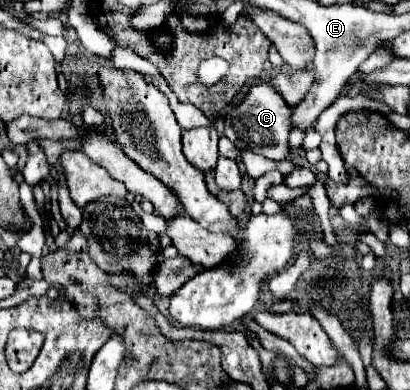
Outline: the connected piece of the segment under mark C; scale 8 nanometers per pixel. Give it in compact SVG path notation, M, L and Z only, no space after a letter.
M267 83L253 85L245 95L245 99L235 107L233 115L227 115L223 119L225 137L233 141L235 147L239 149L263 155L273 161L283 161L289 155L289 145L287 145L287 137L291 131L289 115L291 115L291 107L287 107L283 97L279 97L279 93L271 85Z

